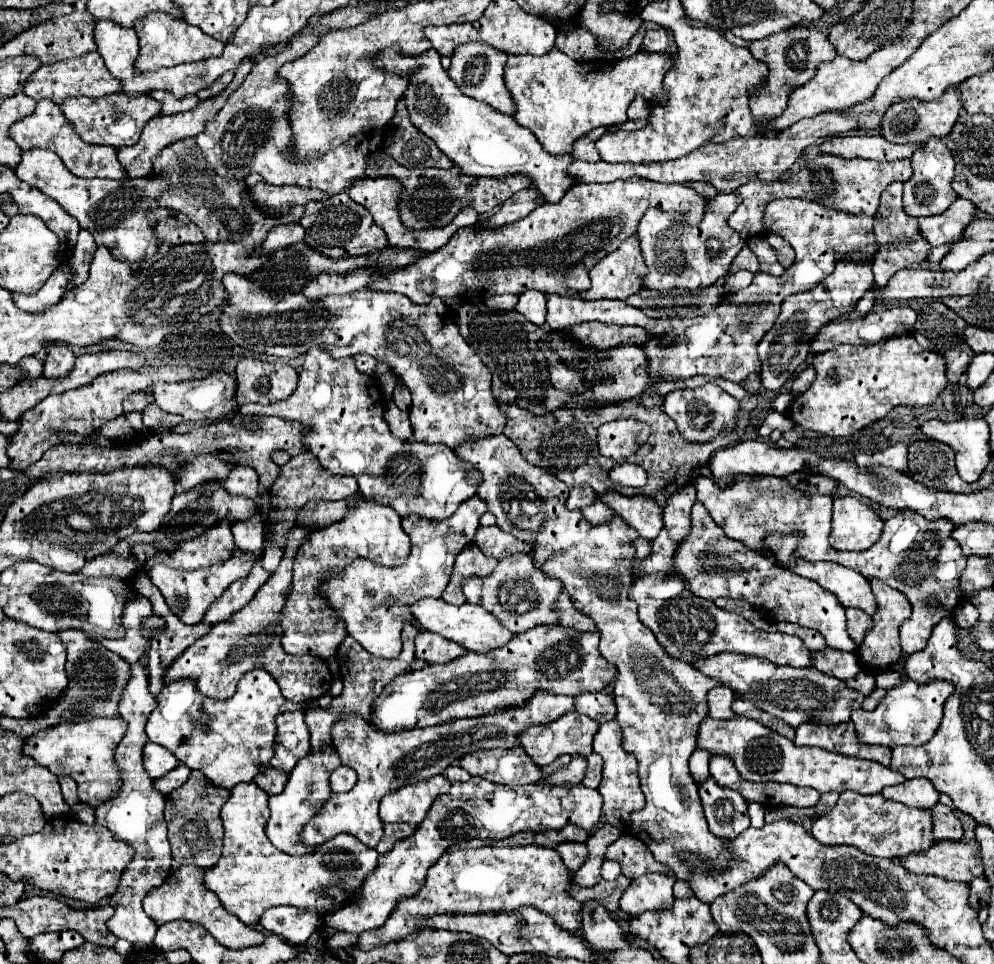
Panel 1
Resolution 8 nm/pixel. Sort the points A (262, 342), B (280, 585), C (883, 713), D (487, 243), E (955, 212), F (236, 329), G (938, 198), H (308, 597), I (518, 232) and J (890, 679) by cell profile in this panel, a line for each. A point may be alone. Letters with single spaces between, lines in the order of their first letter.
A F
B
C
D I
E
G
H
J

